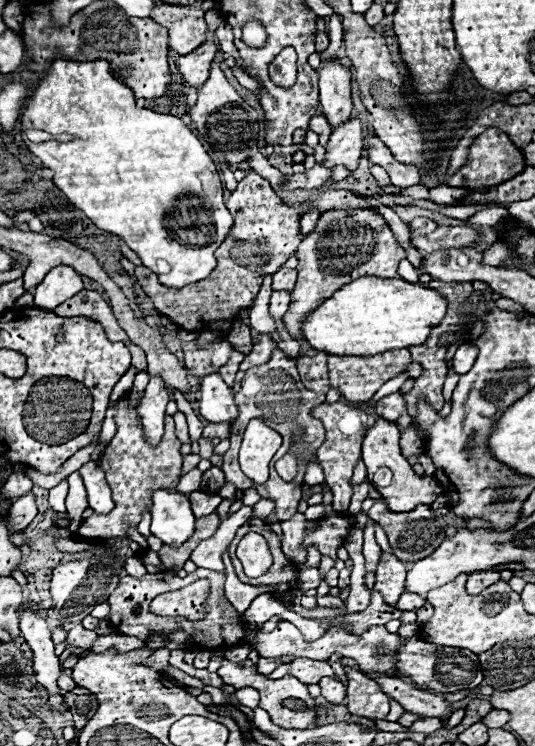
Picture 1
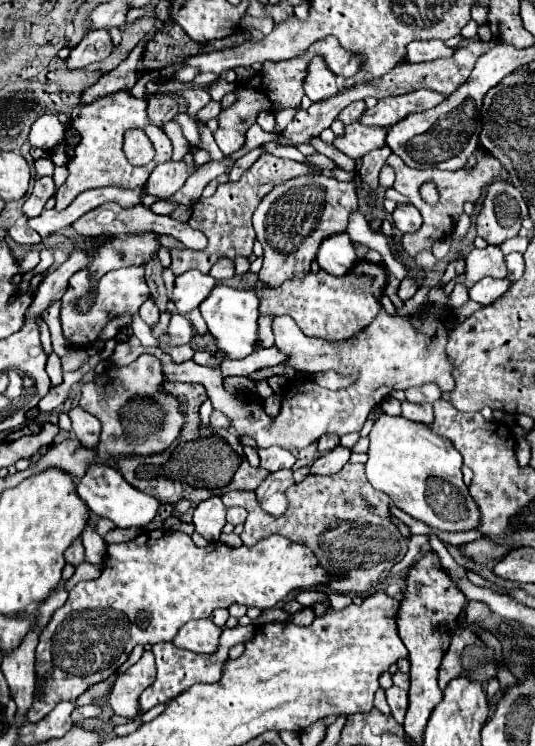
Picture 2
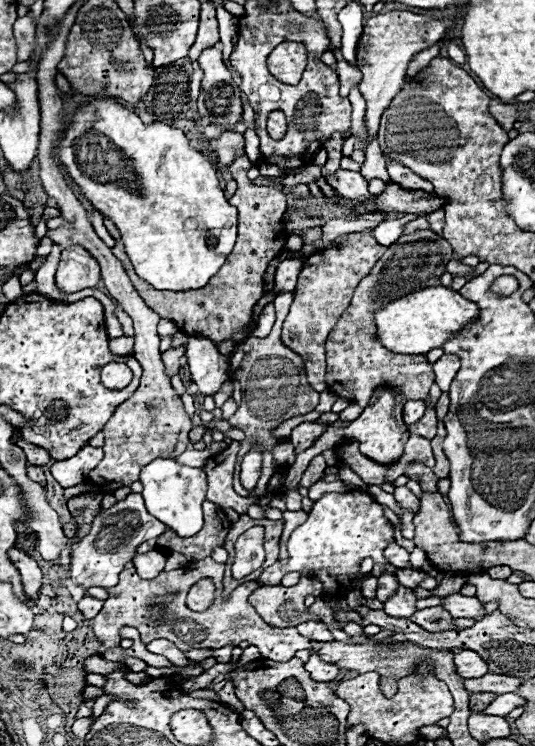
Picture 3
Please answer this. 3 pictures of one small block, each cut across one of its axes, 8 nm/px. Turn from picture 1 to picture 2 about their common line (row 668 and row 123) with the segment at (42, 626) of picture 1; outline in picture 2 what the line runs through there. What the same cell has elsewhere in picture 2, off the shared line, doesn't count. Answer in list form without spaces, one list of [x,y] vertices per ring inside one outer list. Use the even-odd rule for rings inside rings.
[[[54,114],[40,116],[30,130],[30,144],[44,150],[54,150],[56,146],[64,144],[66,124],[62,124]]]

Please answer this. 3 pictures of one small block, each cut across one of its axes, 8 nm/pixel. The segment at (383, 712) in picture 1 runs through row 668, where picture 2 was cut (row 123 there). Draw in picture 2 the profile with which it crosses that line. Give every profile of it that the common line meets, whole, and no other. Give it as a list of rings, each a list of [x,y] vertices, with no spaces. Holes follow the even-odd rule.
[[[354,102],[354,104],[350,104],[350,106],[340,114],[340,120],[342,120],[344,124],[360,122],[362,112],[366,112],[366,104],[364,104],[364,102]]]

